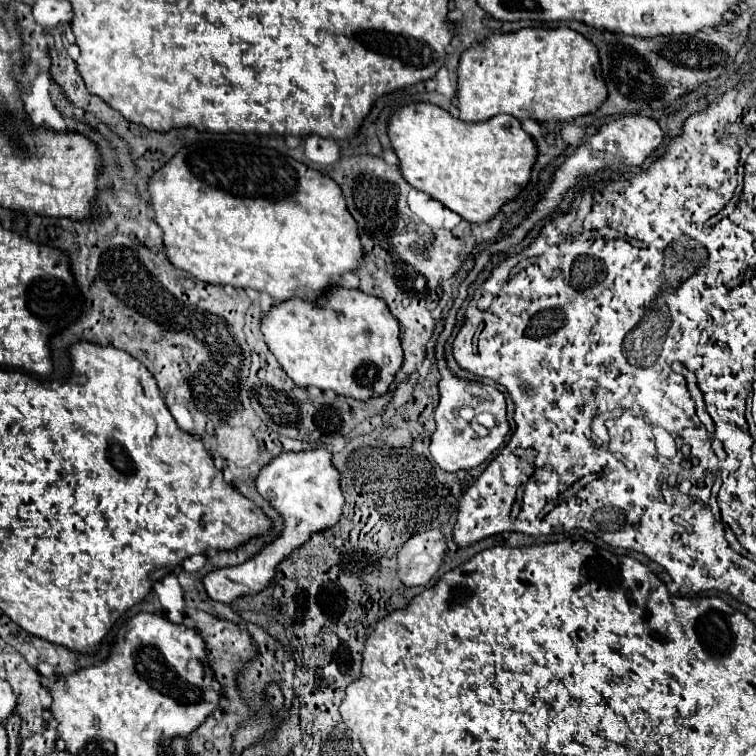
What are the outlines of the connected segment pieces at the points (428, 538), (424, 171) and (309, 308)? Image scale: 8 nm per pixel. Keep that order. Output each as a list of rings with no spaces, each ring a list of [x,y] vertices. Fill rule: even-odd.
[[[439,529],[417,533],[397,555],[397,577],[405,587],[427,585],[445,555],[445,537]]]
[[[409,103],[397,109],[389,119],[389,139],[401,161],[407,183],[441,201],[469,223],[487,223],[497,217],[505,203],[517,199],[527,187],[539,155],[531,135],[525,133],[521,121],[511,115],[497,115],[485,123],[465,123],[433,103]]]
[[[333,287],[315,303],[297,297],[283,301],[263,317],[263,335],[295,385],[331,389],[359,401],[387,395],[403,365],[399,321],[381,299],[359,289]]]

